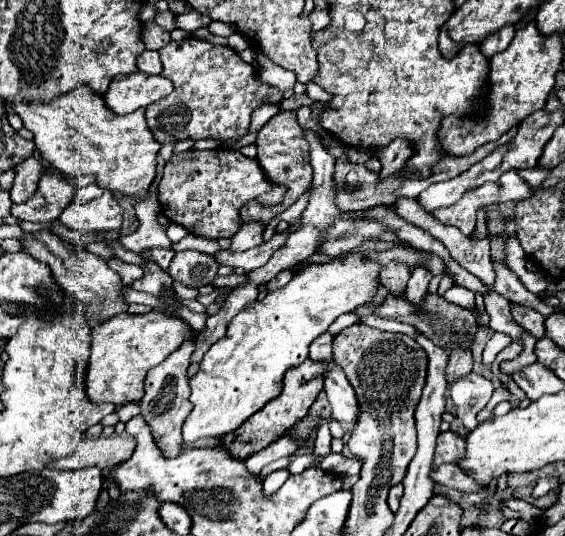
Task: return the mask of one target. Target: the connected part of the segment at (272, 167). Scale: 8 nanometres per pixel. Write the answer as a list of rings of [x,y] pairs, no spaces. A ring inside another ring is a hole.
[[[279,112],[277,116],[273,116],[261,130],[257,136],[257,162],[259,166],[265,170],[265,176],[269,176],[269,180],[273,184],[285,186],[285,198],[281,204],[277,206],[261,206],[259,202],[247,202],[241,208],[241,218],[243,222],[253,222],[259,220],[263,224],[269,224],[277,214],[281,214],[283,210],[287,210],[291,204],[297,202],[297,198],[301,194],[305,194],[311,186],[311,164],[309,164],[309,144],[305,142],[305,136],[301,134],[301,126],[297,124],[297,116],[295,112]]]

